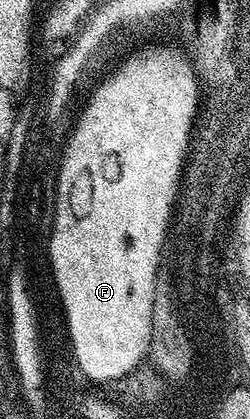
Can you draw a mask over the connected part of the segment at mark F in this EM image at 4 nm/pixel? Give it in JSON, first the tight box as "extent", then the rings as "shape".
{"extent":[56,51,195,379],"shape":[[[140,51],[135,59],[127,59],[127,63],[123,63],[123,67],[119,67],[115,75],[111,75],[111,80],[104,81],[103,87],[97,88],[95,99],[91,99],[87,107],[87,115],[83,115],[79,123],[79,131],[75,131],[75,136],[71,139],[71,151],[65,152],[65,162],[61,169],[61,217],[57,219],[56,226],[56,272],[59,283],[63,286],[66,308],[72,313],[74,348],[79,350],[82,367],[89,374],[95,375],[95,379],[111,379],[111,375],[123,375],[123,371],[127,371],[127,367],[132,367],[135,359],[143,355],[143,347],[147,347],[147,323],[151,323],[151,275],[155,275],[164,244],[169,239],[167,222],[172,222],[177,196],[181,191],[185,160],[188,158],[195,126],[192,109],[193,80],[189,65],[183,63],[183,58],[169,51]]]}

